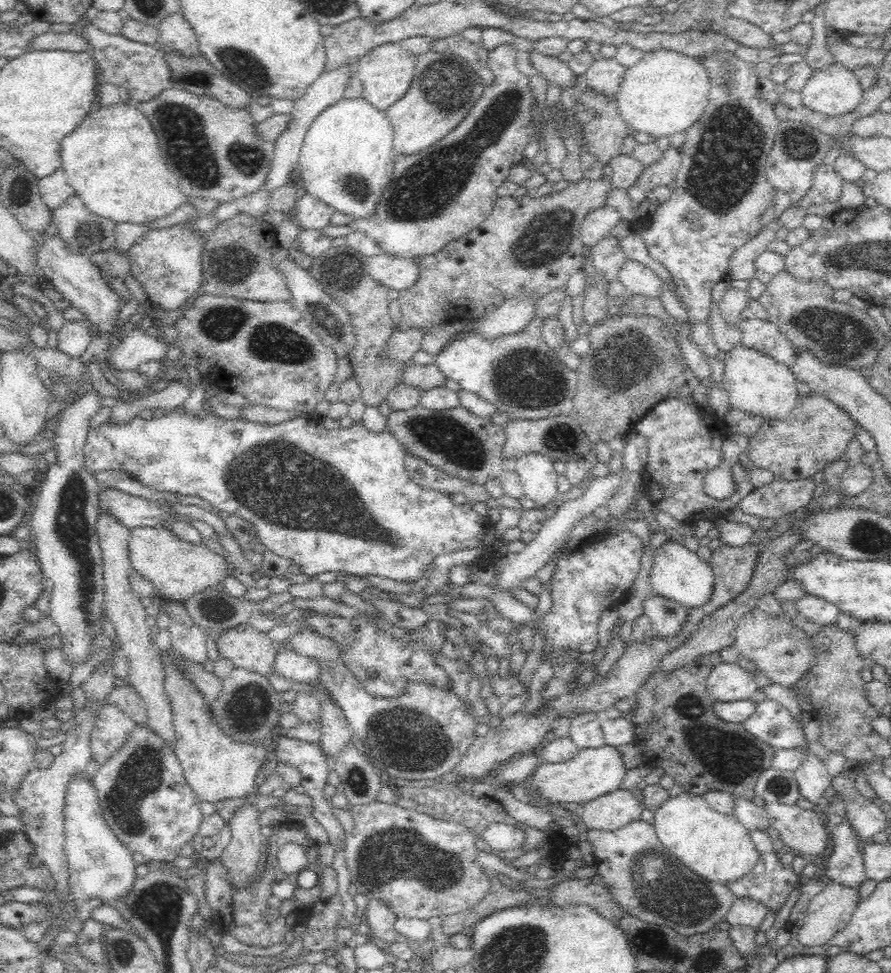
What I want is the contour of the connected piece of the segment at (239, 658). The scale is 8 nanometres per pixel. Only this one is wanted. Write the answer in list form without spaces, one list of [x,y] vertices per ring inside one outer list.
[[[250,623],[226,629],[213,639],[219,658],[231,660],[236,668],[264,676],[274,672],[277,646],[267,633],[258,631]]]

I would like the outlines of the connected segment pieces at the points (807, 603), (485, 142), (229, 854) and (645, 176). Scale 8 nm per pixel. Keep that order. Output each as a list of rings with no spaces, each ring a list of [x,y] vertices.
[[[806,595],[795,602],[795,607],[800,612],[804,622],[809,627],[834,625],[840,614],[839,608],[817,596]]]
[[[504,42],[489,51],[487,63],[493,72],[494,80],[484,87],[482,96],[474,103],[466,118],[452,132],[442,137],[436,144],[413,155],[394,154],[392,180],[382,193],[376,211],[371,218],[356,219],[349,225],[328,226],[320,230],[330,239],[346,238],[348,234],[364,234],[382,248],[383,253],[401,258],[426,258],[440,252],[446,244],[464,238],[470,230],[478,228],[490,216],[498,196],[496,190],[506,180],[512,164],[522,162],[522,152],[527,144],[536,140],[536,130],[532,125],[532,106],[535,97],[532,94],[531,79],[516,67],[515,44]]]
[[[243,804],[235,810],[230,819],[232,839],[218,858],[226,867],[227,881],[237,890],[251,885],[252,874],[258,866],[264,840],[260,833],[259,813],[254,804]]]
[[[670,145],[663,151],[662,160],[642,171],[636,184],[630,190],[627,190],[627,193],[630,194],[632,205],[638,208],[640,203],[647,199],[648,192],[652,192],[658,186],[671,188],[674,185],[680,165],[680,151]]]

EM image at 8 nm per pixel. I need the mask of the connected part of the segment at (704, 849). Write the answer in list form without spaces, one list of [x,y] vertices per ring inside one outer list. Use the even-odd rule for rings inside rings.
[[[683,792],[675,797],[668,797],[668,800],[655,810],[653,821],[652,827],[664,851],[702,879],[724,885],[742,878],[757,863],[759,854],[749,831],[734,816],[727,816],[726,813],[710,808],[702,795]]]

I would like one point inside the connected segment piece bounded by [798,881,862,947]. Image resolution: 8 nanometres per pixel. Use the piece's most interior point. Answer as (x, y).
(830, 910)

